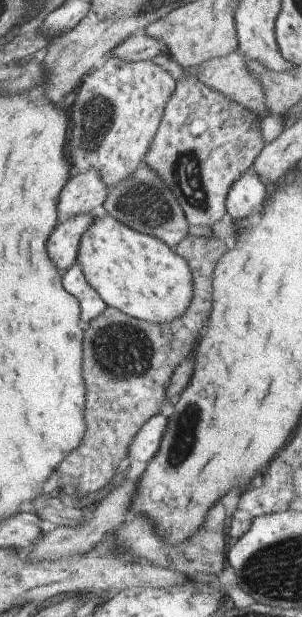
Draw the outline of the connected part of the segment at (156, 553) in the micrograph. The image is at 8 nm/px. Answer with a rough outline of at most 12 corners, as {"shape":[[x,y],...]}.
{"shape":[[217,503],[187,541],[167,545],[133,512],[90,553],[124,554],[185,579],[225,567]]}

